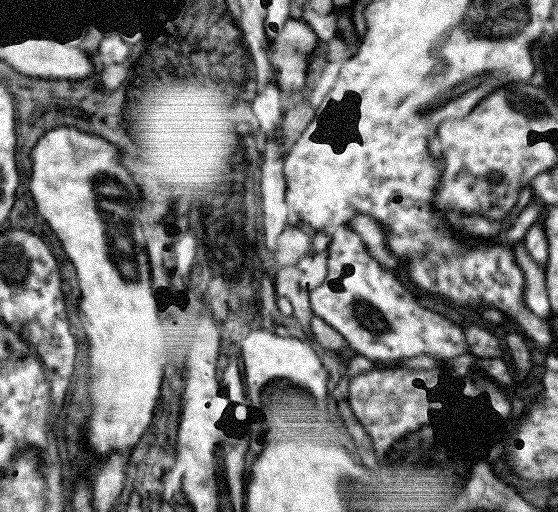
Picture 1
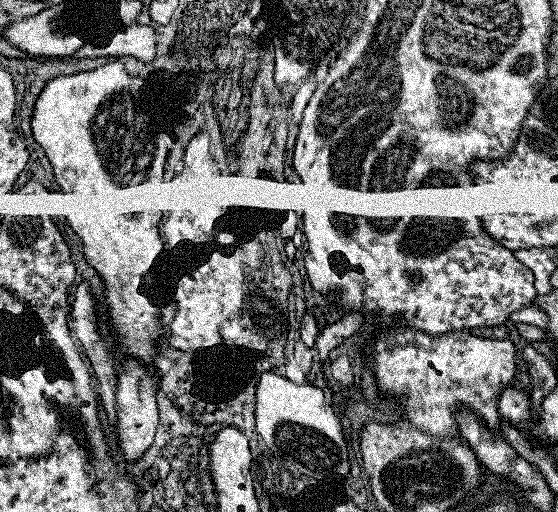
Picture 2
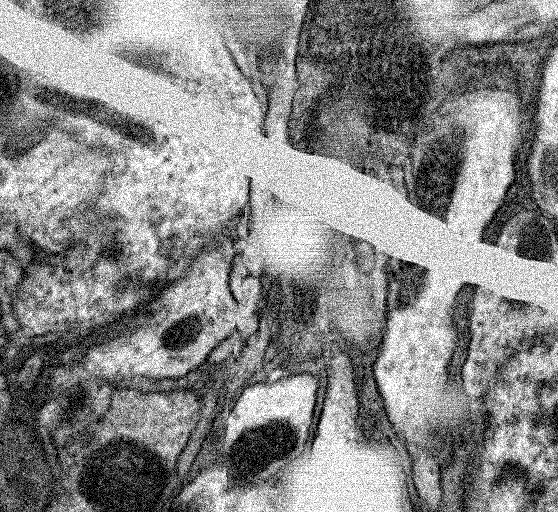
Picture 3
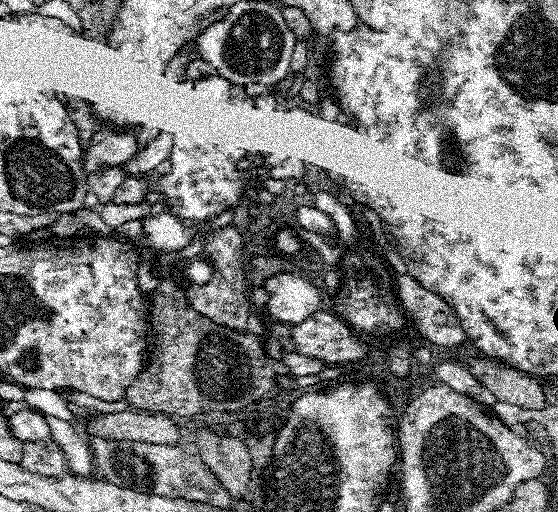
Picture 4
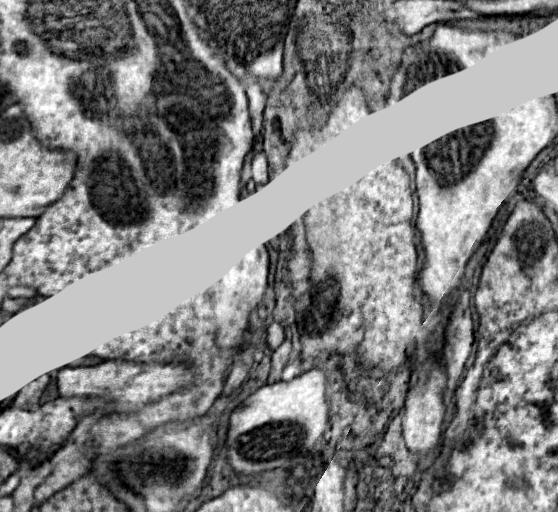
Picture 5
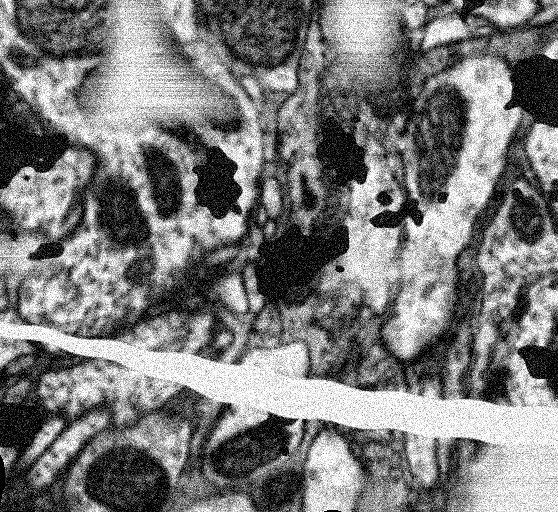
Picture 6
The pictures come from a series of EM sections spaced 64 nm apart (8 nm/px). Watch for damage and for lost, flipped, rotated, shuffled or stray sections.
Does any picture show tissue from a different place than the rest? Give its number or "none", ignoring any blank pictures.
4

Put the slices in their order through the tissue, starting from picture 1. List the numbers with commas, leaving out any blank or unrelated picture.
1, 3, 6, 2, 5

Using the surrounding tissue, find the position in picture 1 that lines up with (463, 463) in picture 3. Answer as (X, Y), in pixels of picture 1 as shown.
(74, 448)

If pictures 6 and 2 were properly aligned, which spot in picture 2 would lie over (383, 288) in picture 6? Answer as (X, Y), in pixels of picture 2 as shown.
(182, 319)

